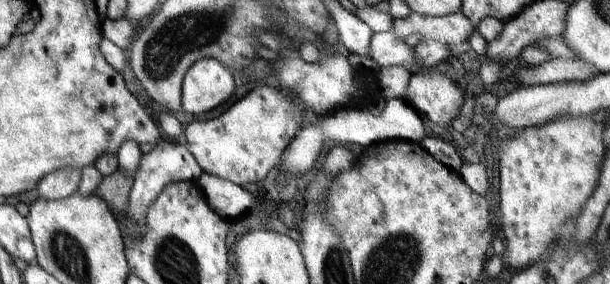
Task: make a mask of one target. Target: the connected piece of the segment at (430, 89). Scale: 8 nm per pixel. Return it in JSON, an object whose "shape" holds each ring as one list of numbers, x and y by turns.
{"shape":[[430,68,411,74,406,87,405,100,421,117,428,117,440,127,451,127,452,121,460,115,464,103,465,91,462,91,442,68]]}

